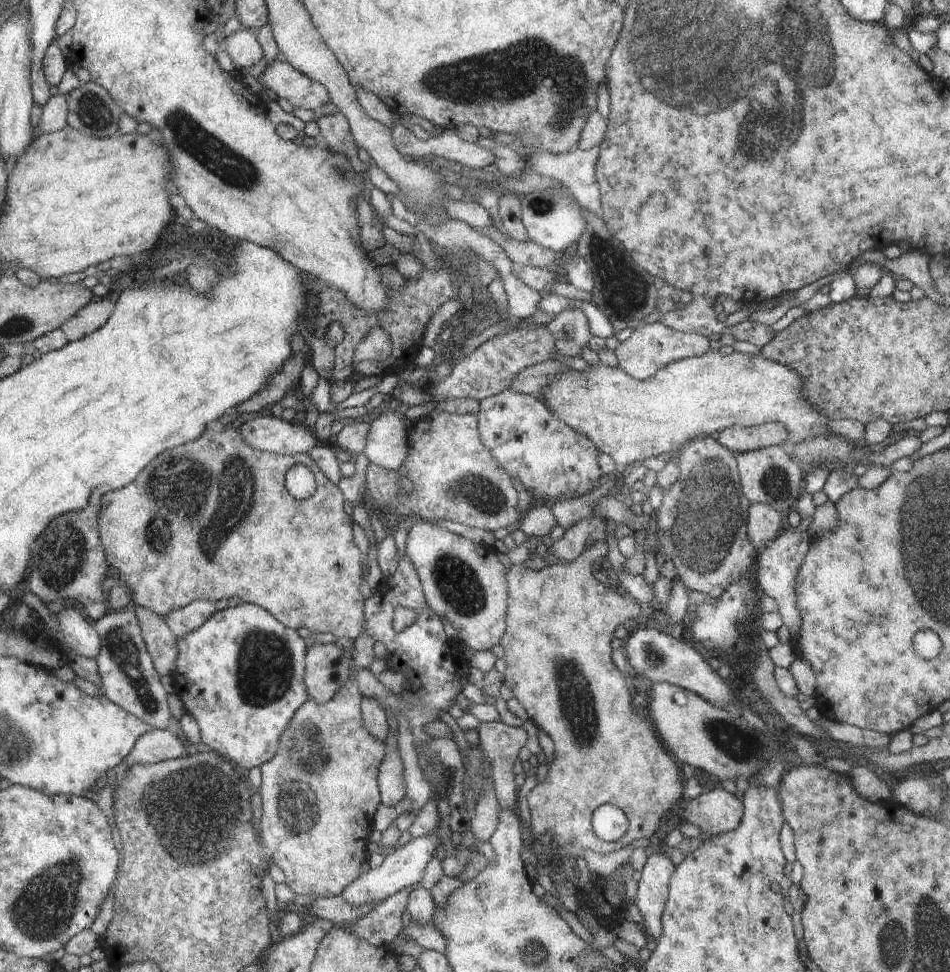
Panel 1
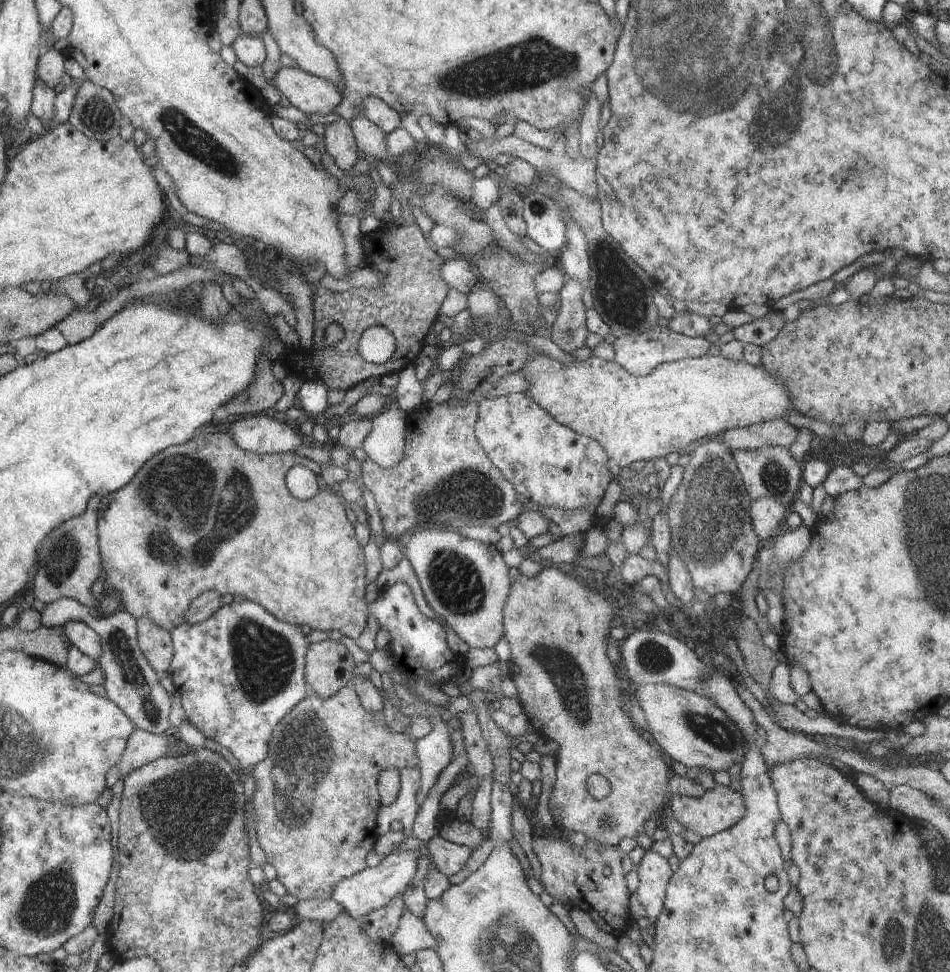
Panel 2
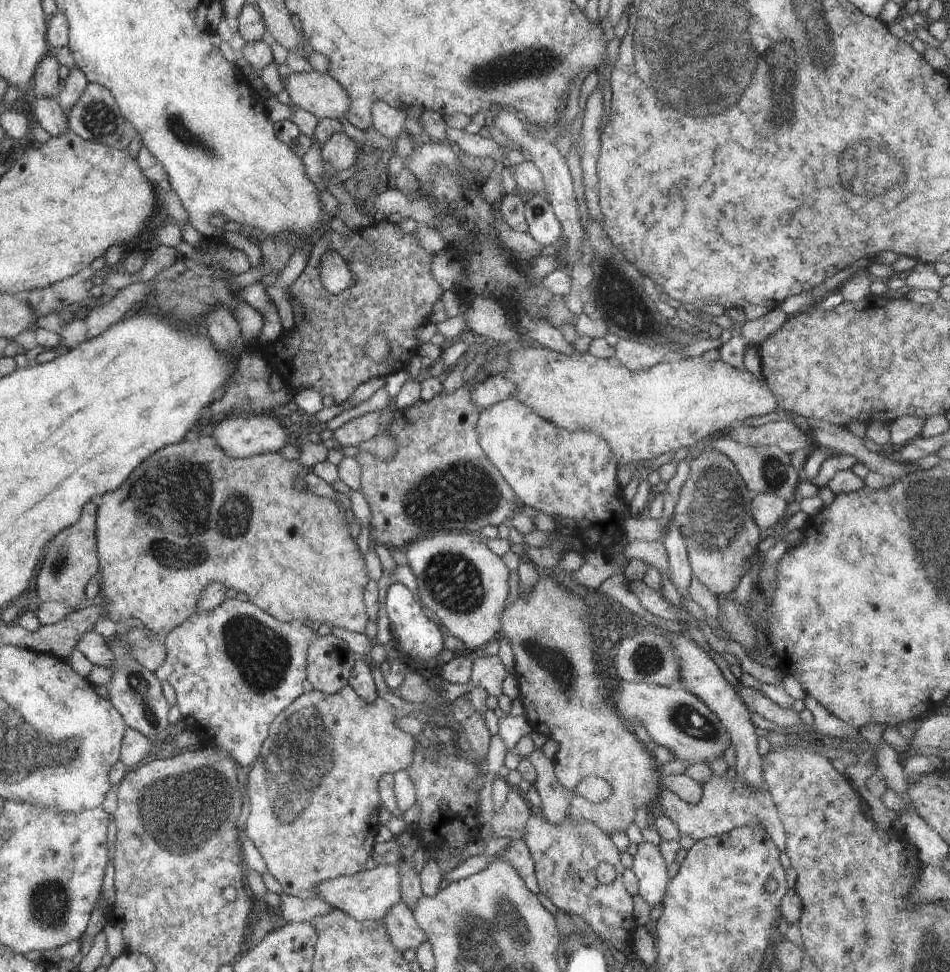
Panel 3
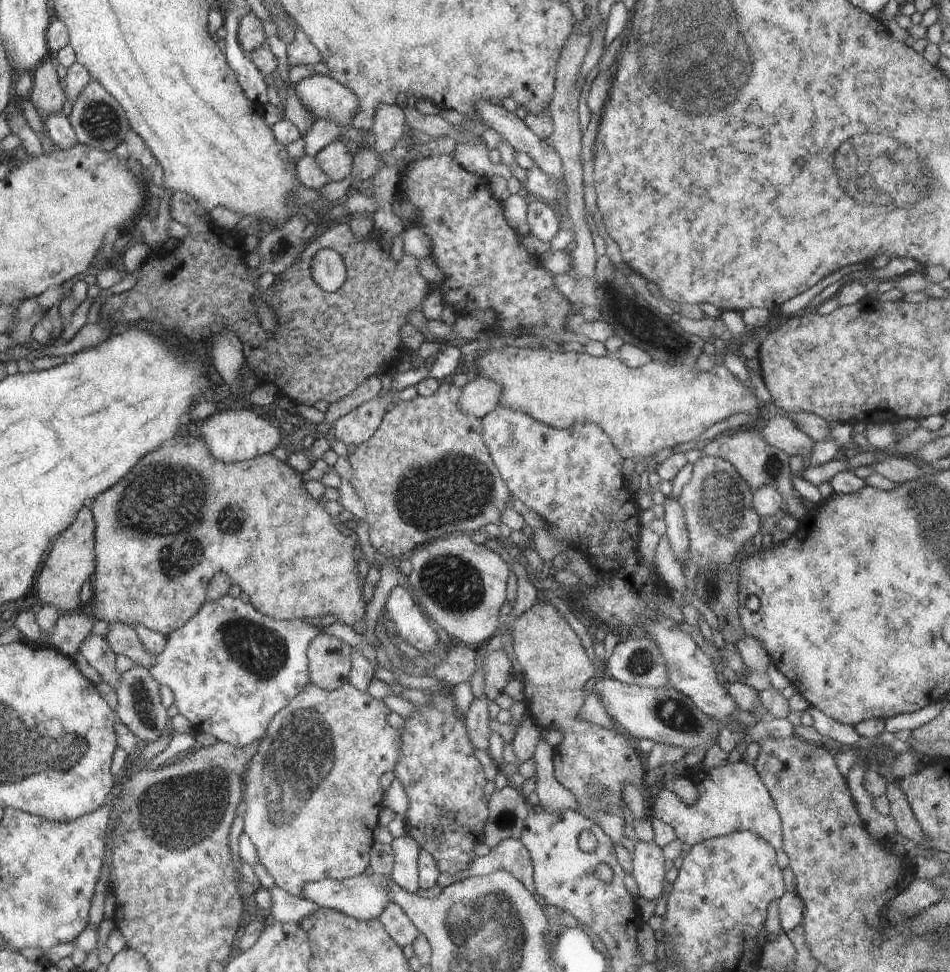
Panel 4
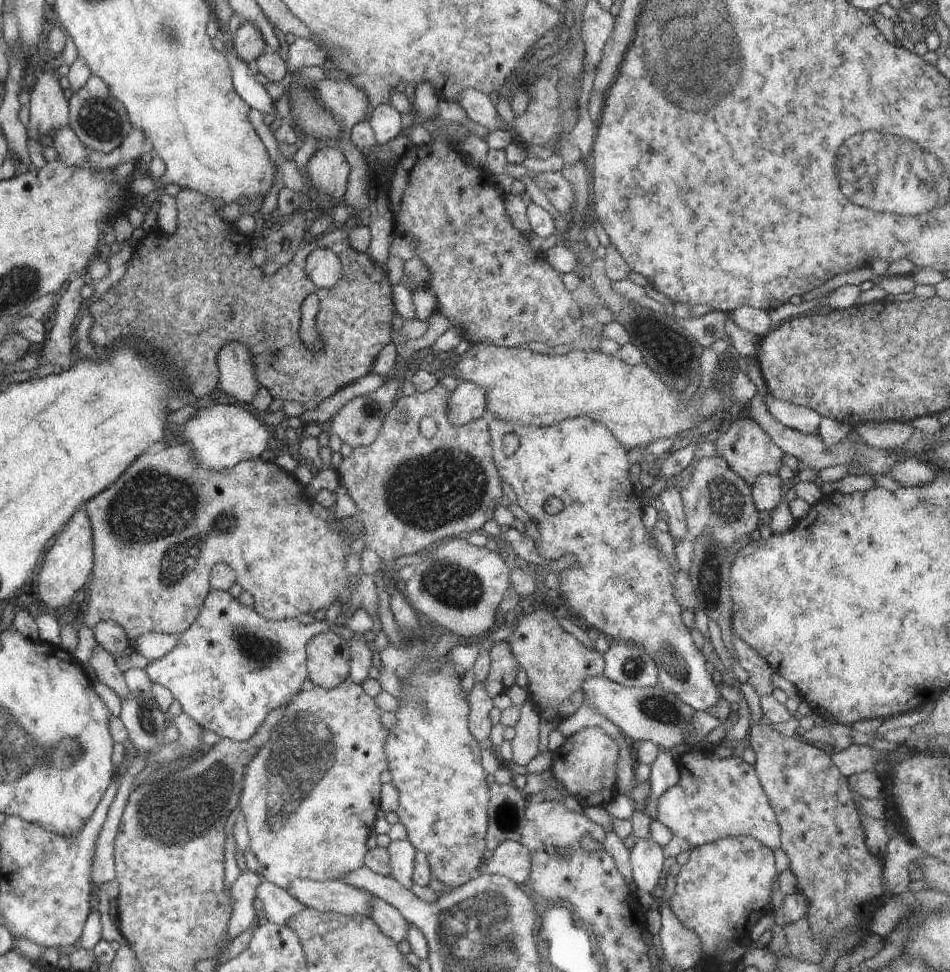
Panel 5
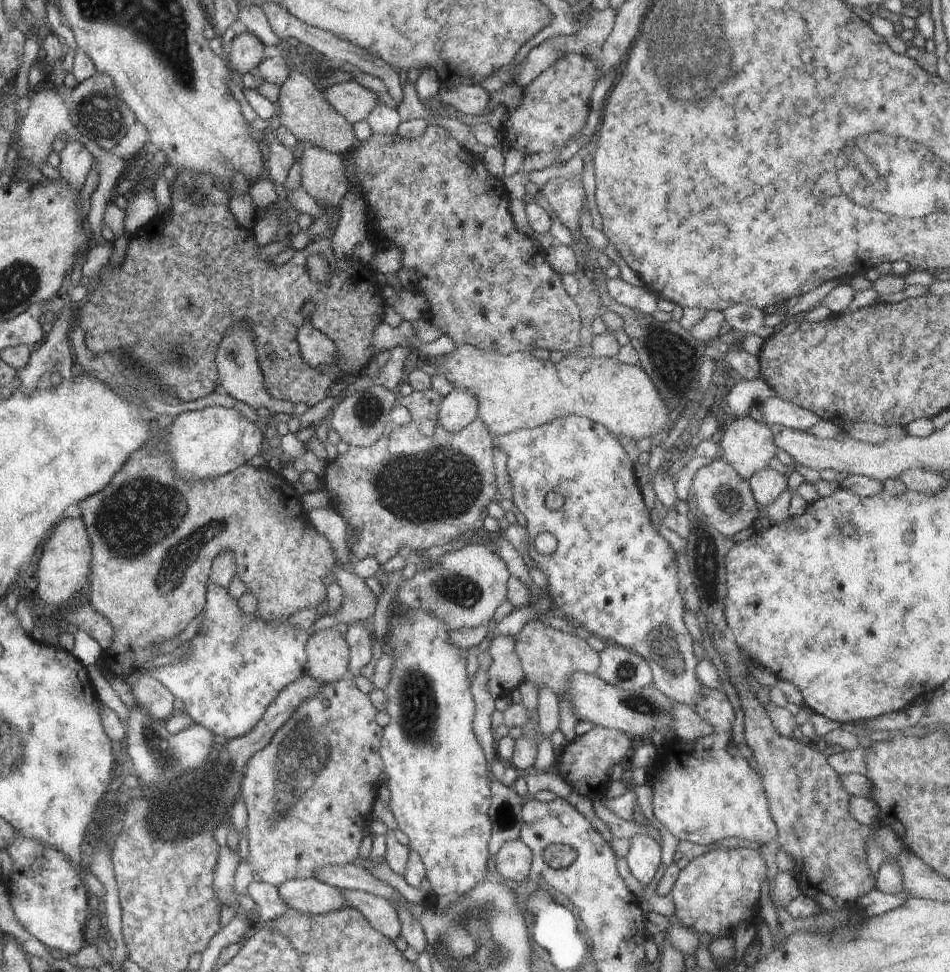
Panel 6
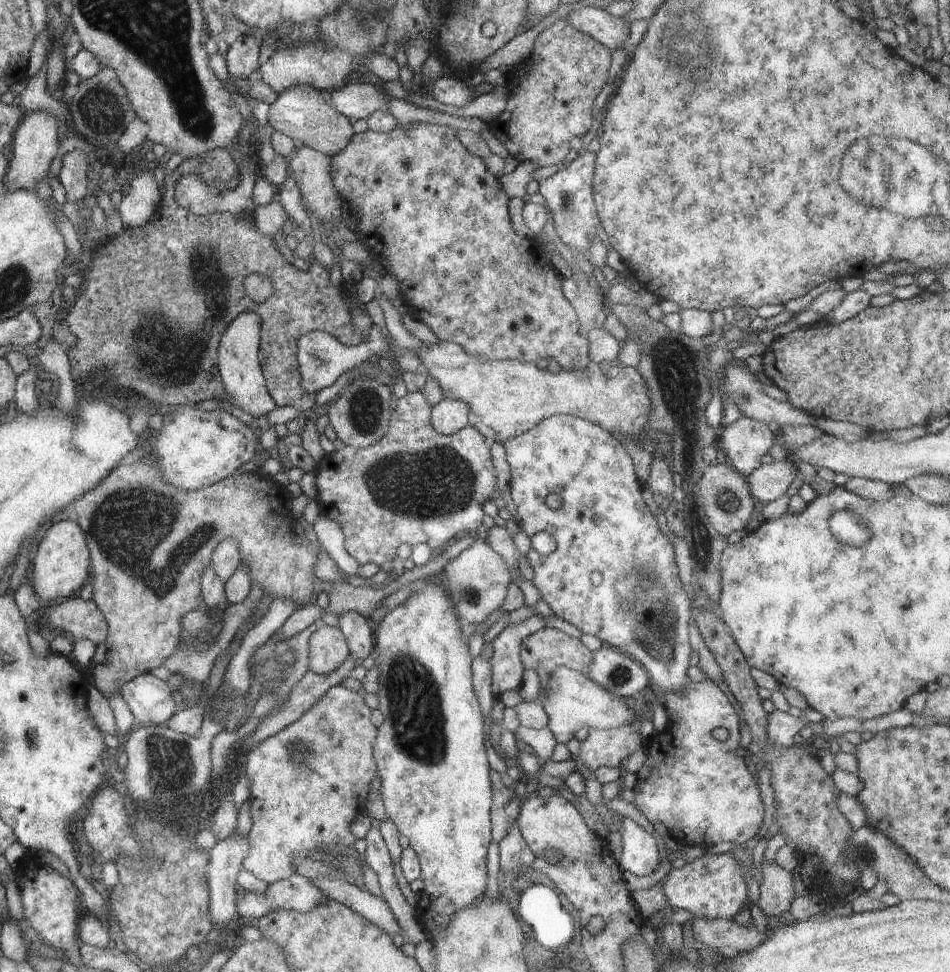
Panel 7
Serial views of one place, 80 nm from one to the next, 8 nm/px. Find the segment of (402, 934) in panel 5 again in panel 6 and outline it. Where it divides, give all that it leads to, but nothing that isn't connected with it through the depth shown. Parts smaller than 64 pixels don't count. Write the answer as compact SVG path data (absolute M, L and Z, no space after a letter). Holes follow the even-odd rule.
M356 889L340 890L347 904L358 909L374 930L386 935L392 942L400 936L401 920L396 909L385 898Z

